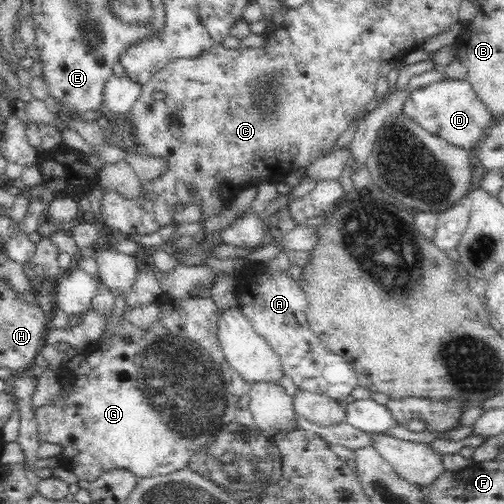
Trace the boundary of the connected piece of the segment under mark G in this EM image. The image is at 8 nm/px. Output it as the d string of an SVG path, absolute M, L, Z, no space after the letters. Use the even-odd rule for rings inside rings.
M164 296L158 302L159 316L156 317L157 320L148 329L139 328L125 319L120 320L118 326L112 329L114 330L114 334L110 338L100 340L85 355L84 360L80 362L78 368L66 369L66 374L60 374L62 382L60 382L60 390L58 390L59 396L56 398L54 404L46 404L45 406L40 406L40 408L35 408L35 421L38 423L38 439L42 442L50 442L50 444L60 444L62 452L59 458L62 465L74 472L79 480L86 480L90 483L94 482L98 476L102 476L104 472L108 472L112 468L129 468L134 474L140 476L140 478L168 474L168 472L174 472L174 470L186 467L190 458L202 446L210 443L221 429L226 433L236 433L247 429L234 418L239 406L238 400L247 394L247 382L240 376L239 372L230 368L226 357L223 355L217 330L219 310L214 300L211 298L191 297L178 299L174 304L168 302L168 300L172 300L172 298Z

